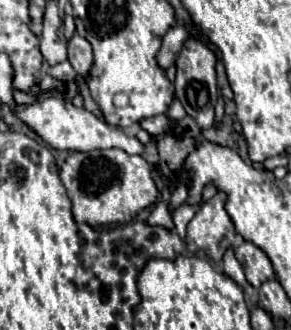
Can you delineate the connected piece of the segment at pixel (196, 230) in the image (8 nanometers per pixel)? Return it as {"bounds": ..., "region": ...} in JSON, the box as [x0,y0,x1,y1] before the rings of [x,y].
{"bounds":[186,192,236,262],"region":[[[218,192],[206,204],[198,208],[192,222],[188,224],[186,244],[190,252],[206,252],[210,260],[220,262],[222,254],[236,240],[236,230],[232,218],[228,216],[224,192]]]}

